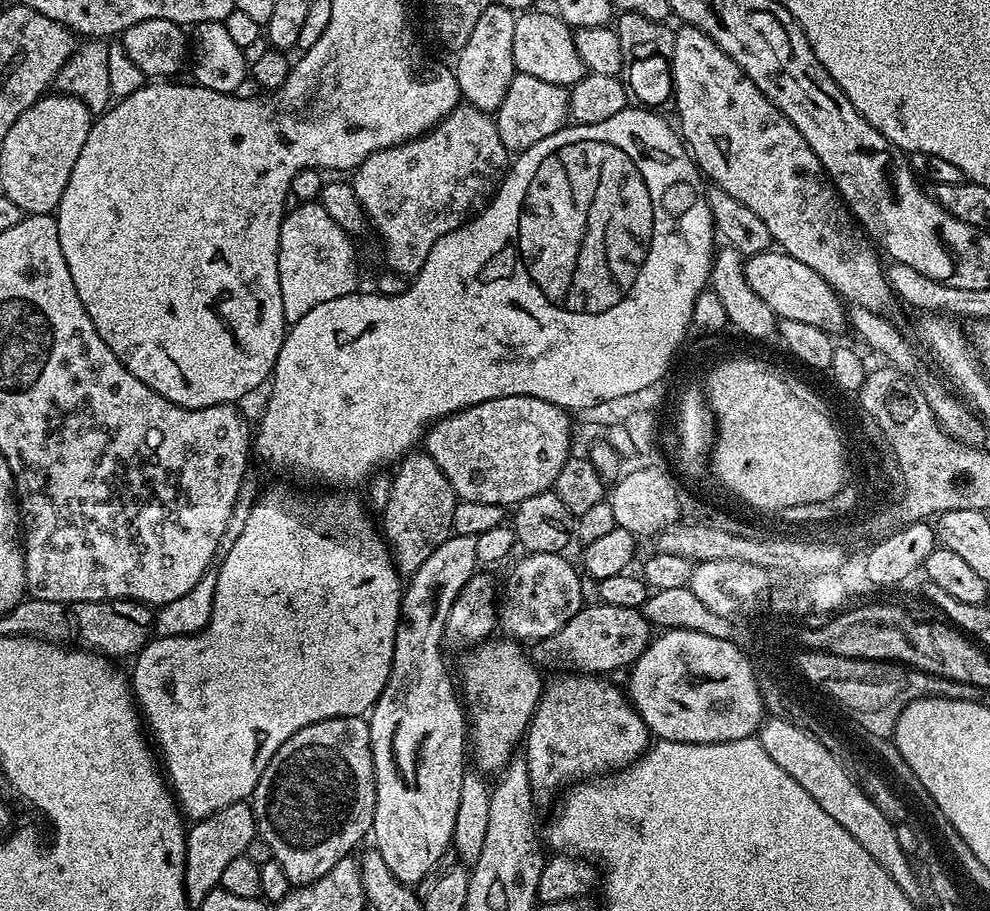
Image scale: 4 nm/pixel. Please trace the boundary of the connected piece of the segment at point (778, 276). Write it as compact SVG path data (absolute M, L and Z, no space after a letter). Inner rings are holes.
M769 250L747 257L744 273L746 282L754 286L754 294L758 294L758 298L762 298L762 302L766 302L766 306L770 306L780 320L806 322L829 334L837 334L846 328L845 301L817 272L810 270L806 262L798 262L798 258L790 258L779 250Z

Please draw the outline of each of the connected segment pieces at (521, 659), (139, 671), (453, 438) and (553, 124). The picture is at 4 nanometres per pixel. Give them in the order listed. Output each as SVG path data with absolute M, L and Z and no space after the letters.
M489 638L477 643L471 649L472 653L464 660L464 665L458 672L458 680L462 685L462 700L466 705L466 716L470 721L470 752L476 755L475 767L481 773L492 772L499 774L508 765L509 760L513 759L516 743L521 743L525 737L528 724L532 720L532 715L536 713L536 707L540 701L542 691L541 673L526 655L519 643L511 638Z
M272 488L263 493L256 501L253 509L250 510L250 518L247 519L246 526L242 526L242 534L239 535L238 542L228 554L223 555L219 561L217 576L217 590L214 594L213 613L209 618L209 622L201 629L188 636L159 636L144 645L135 657L132 672L130 671L130 683L132 685L132 695L136 697L136 703L142 713L142 720L150 729L151 739L154 741L155 747L158 749L159 759L162 761L163 771L166 773L166 779L176 797L176 803L180 806L180 811L189 821L205 820L210 814L214 814L218 810L222 810L222 806L230 806L231 804L239 804L247 801L252 795L252 791L258 786L258 782L262 778L262 774L266 770L266 766L270 762L270 758L274 758L274 754L278 750L278 746L282 746L282 742L286 742L286 738L290 738L294 734L298 734L298 730L302 730L306 726L310 726L314 722L322 722L330 718L338 718L339 716L364 716L371 713L372 707L376 705L376 699L382 694L382 690L386 686L386 682L390 678L390 670L392 669L392 659L394 658L394 638L396 637L396 627L400 621L400 597L402 595L402 576L396 567L396 562L392 558L392 549L388 547L388 541L382 535L381 529L374 521L368 517L368 512L364 509L364 504L358 497L352 496L348 490L324 490L321 496L307 496L304 492L291 492L288 488Z
M507 396L490 402L478 402L452 416L444 416L427 429L422 441L429 456L438 462L460 500L515 506L534 494L549 491L558 478L558 470L573 455L572 420L567 411L542 398Z
M517 72L510 82L510 90L506 90L506 98L502 98L502 106L494 113L502 146L506 146L509 153L519 154L565 128L570 120L568 93L569 89L554 86L554 82L542 82L542 78L530 78L530 74Z

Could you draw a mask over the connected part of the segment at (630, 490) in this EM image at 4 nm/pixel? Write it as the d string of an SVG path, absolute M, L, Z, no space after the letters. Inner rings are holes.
M644 466L621 475L613 485L608 503L613 523L637 538L657 537L665 529L679 523L682 516L682 496L673 475L658 466Z

